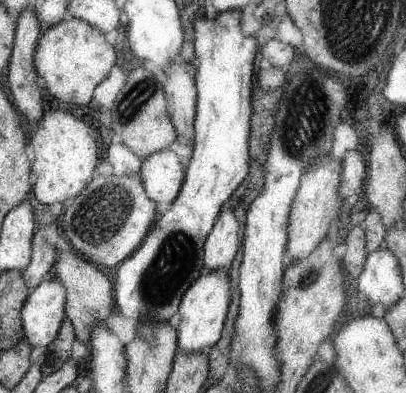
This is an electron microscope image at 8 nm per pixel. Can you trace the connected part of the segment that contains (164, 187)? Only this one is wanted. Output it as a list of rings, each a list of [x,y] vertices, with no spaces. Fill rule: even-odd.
[[[171,148],[145,157],[139,173],[146,193],[155,203],[169,205],[181,193],[185,169]]]

